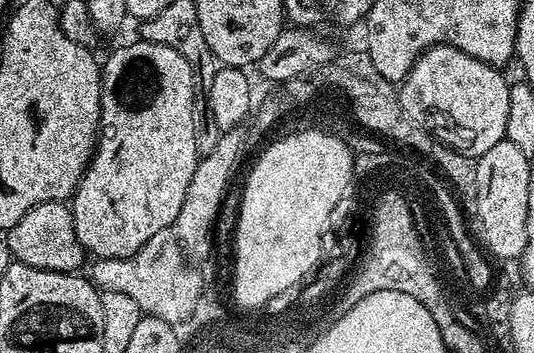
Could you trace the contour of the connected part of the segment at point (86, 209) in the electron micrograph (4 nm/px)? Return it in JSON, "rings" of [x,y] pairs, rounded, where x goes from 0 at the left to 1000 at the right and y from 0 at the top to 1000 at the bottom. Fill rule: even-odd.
{"rings":[[[251,108],[245,125],[228,125],[189,184],[191,263],[187,266],[187,360],[184,363],[184,405],[176,425],[176,445],[169,453],[146,535],[135,558],[135,598],[139,637],[142,640],[142,674],[150,674],[155,703],[170,728],[208,737],[210,731],[240,731],[285,674],[285,663],[300,663],[300,652],[320,643],[330,615],[337,606],[337,584],[345,584],[345,550],[352,550],[352,516],[360,516],[360,493],[373,459],[367,425],[367,391],[371,388],[371,351],[363,340],[363,204],[365,184],[322,142],[322,130],[300,130],[300,119],[277,119],[264,108]]]}

